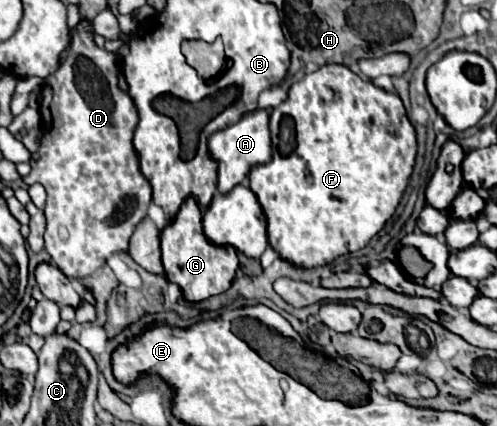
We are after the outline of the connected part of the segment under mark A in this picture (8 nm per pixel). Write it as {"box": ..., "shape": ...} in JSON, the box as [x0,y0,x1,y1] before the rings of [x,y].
{"box":[208,110,272,194],"shape":[[[254,110],[250,114],[244,114],[240,122],[210,136],[208,150],[210,150],[210,156],[218,162],[218,192],[220,194],[228,194],[236,184],[240,184],[248,176],[252,166],[270,162],[272,148],[270,148],[268,120],[270,120],[270,114],[266,110]]]}

